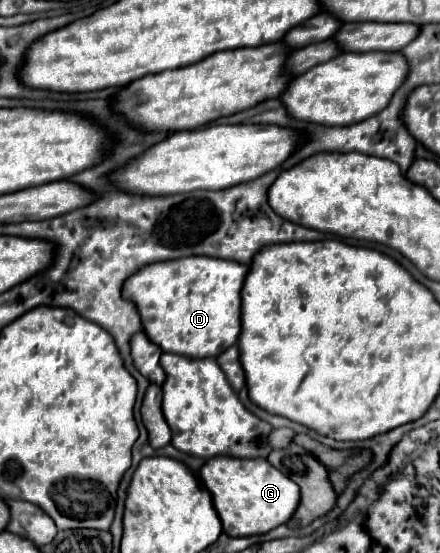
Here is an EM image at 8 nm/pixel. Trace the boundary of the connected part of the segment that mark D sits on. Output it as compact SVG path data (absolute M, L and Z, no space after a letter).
M209 256L153 262L131 274L123 284L123 296L131 300L143 320L145 336L163 352L189 358L219 356L239 338L241 286L247 266Z

